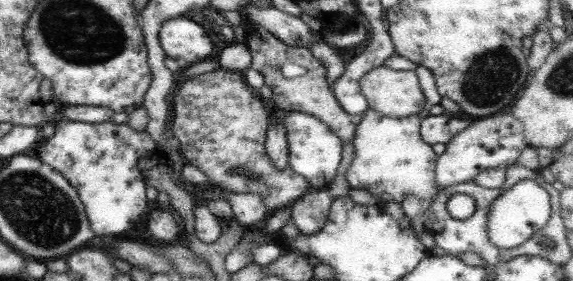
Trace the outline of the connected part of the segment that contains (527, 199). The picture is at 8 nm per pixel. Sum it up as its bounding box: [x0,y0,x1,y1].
[486,179,550,249]

